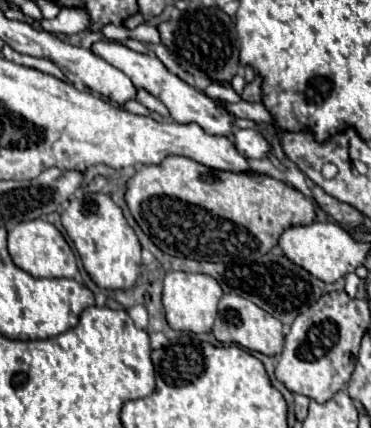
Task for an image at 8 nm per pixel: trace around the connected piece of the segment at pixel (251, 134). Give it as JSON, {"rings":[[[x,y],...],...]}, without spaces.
{"rings":[[[236,130],[232,140],[236,150],[246,158],[262,160],[262,158],[268,158],[270,154],[270,144],[258,130]]]}

